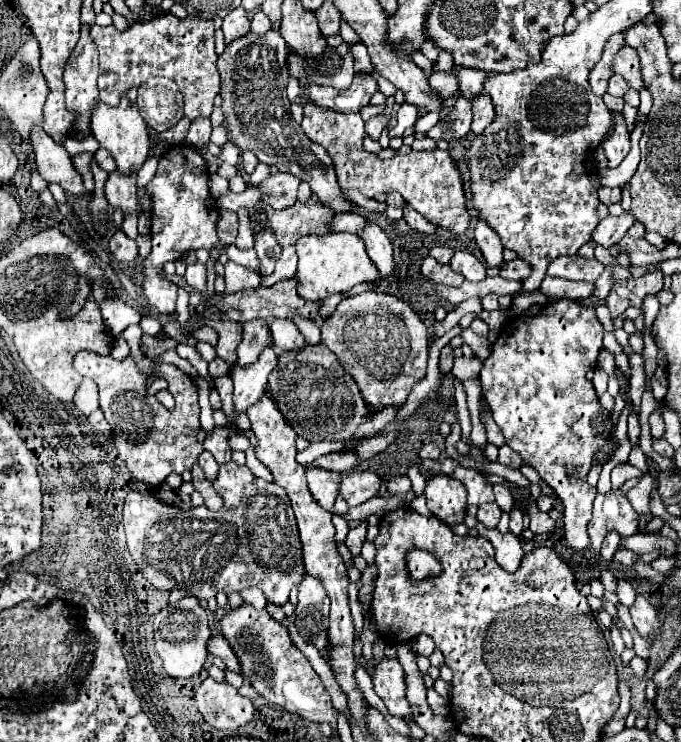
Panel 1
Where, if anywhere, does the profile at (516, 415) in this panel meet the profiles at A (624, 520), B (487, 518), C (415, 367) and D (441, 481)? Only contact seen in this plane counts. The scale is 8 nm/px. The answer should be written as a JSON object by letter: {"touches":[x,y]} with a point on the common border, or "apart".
{"A":{"touches":[589,521]},"B":"apart","C":"apart","D":"apart"}

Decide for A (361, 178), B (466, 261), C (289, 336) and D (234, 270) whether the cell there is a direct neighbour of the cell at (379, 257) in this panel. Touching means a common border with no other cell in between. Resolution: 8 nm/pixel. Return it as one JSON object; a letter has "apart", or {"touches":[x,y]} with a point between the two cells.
{"A":"apart","B":"apart","C":"apart","D":"apart"}

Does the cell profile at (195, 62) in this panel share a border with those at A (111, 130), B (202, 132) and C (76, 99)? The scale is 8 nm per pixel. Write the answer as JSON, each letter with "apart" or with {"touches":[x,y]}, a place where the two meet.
{"A":{"touches":[110,103]},"B":{"touches":[200,116]},"C":{"touches":[98,61]}}

